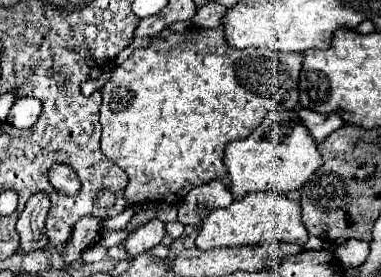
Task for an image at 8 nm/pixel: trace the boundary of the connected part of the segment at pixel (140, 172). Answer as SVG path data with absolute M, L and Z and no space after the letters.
M222 27L192 31L196 33L178 35L164 29L150 47L136 49L122 65L118 65L110 81L102 87L100 149L128 175L126 199L130 203L176 203L202 183L226 179L226 143L246 139L270 111L294 109L298 103L298 73L304 59L300 53L266 49L236 51L226 45Z

